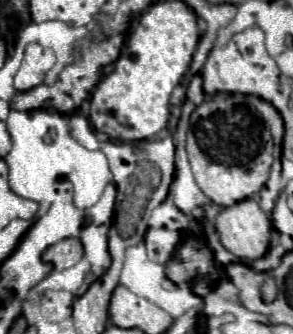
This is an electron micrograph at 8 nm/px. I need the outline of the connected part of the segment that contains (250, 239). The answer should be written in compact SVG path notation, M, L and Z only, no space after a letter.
M252 198L224 208L216 220L224 248L246 262L258 260L268 252L270 228L270 218Z

